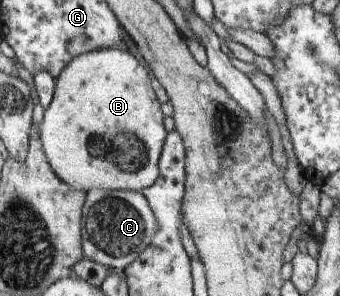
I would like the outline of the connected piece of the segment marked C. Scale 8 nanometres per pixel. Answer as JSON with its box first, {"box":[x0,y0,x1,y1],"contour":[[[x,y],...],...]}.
{"box":[83,189,157,270],"contour":[[[92,189],[87,192],[84,205],[83,234],[86,259],[102,264],[108,269],[125,270],[152,243],[157,222],[143,192],[126,189]]]}

